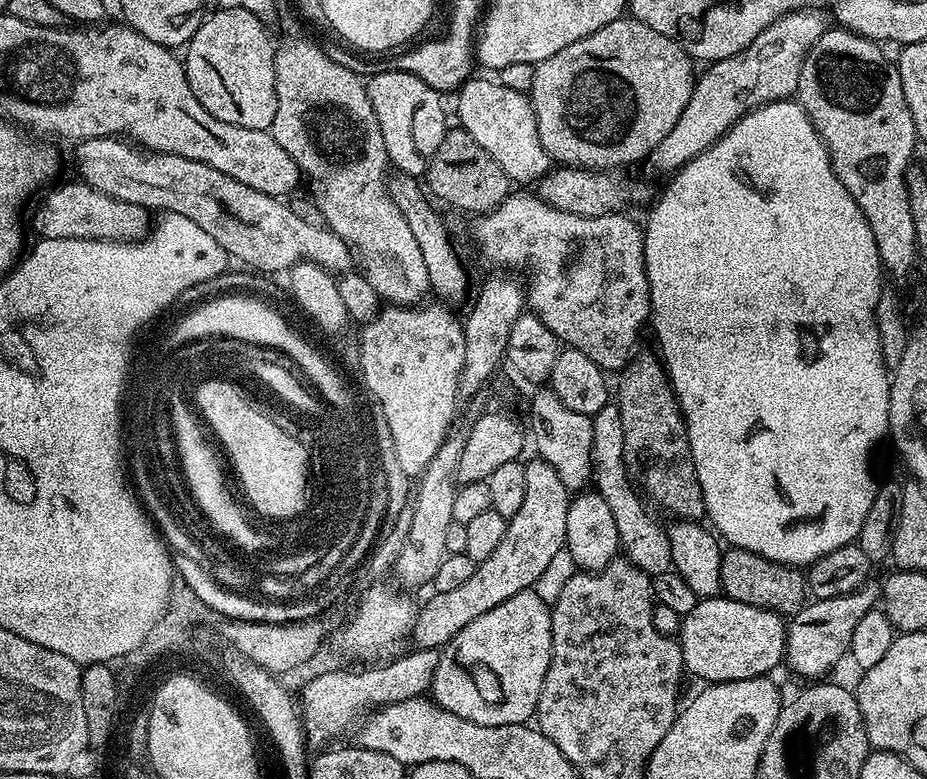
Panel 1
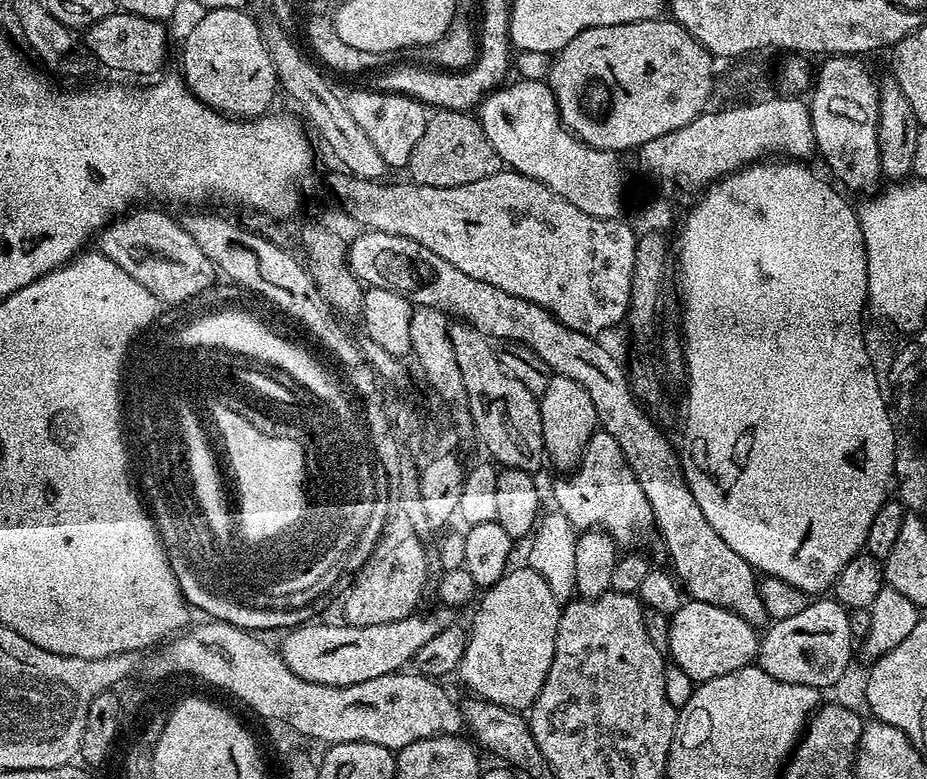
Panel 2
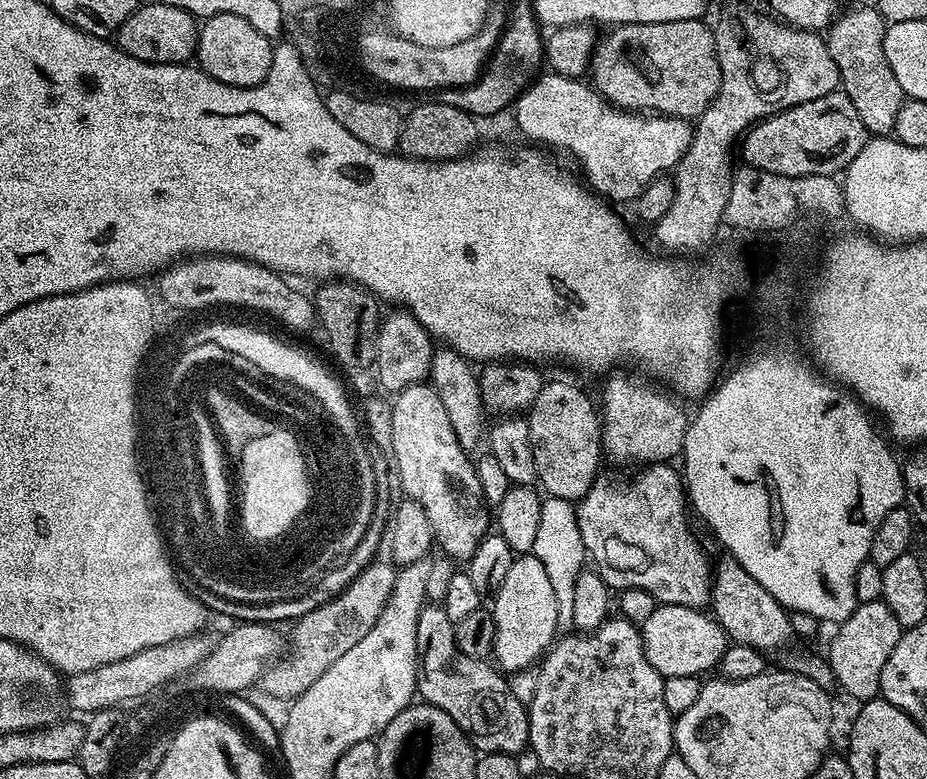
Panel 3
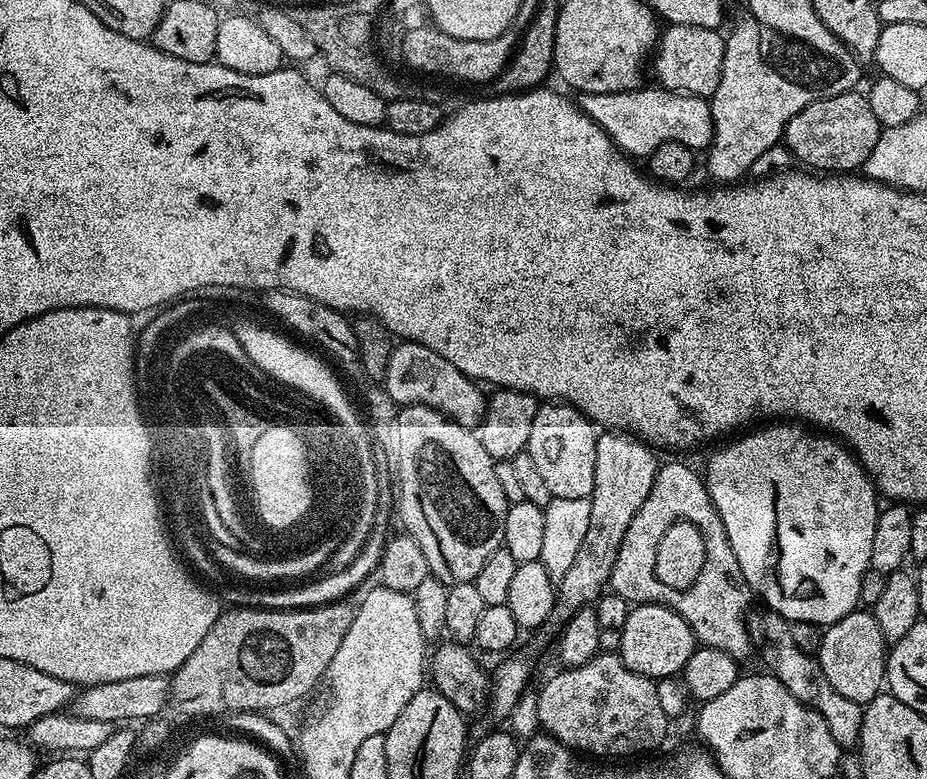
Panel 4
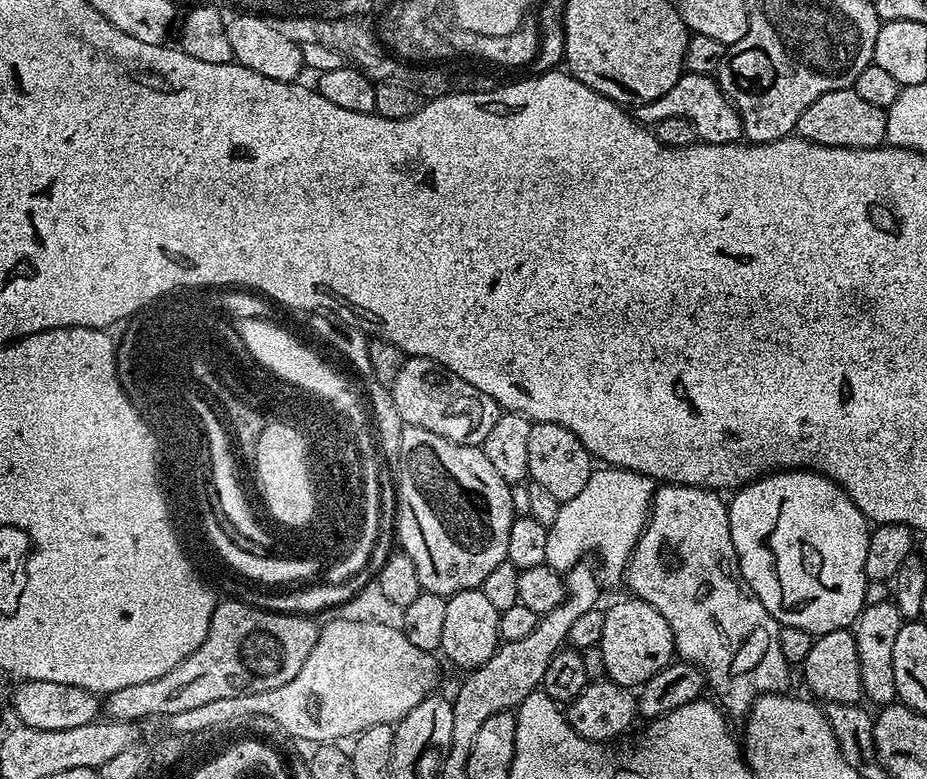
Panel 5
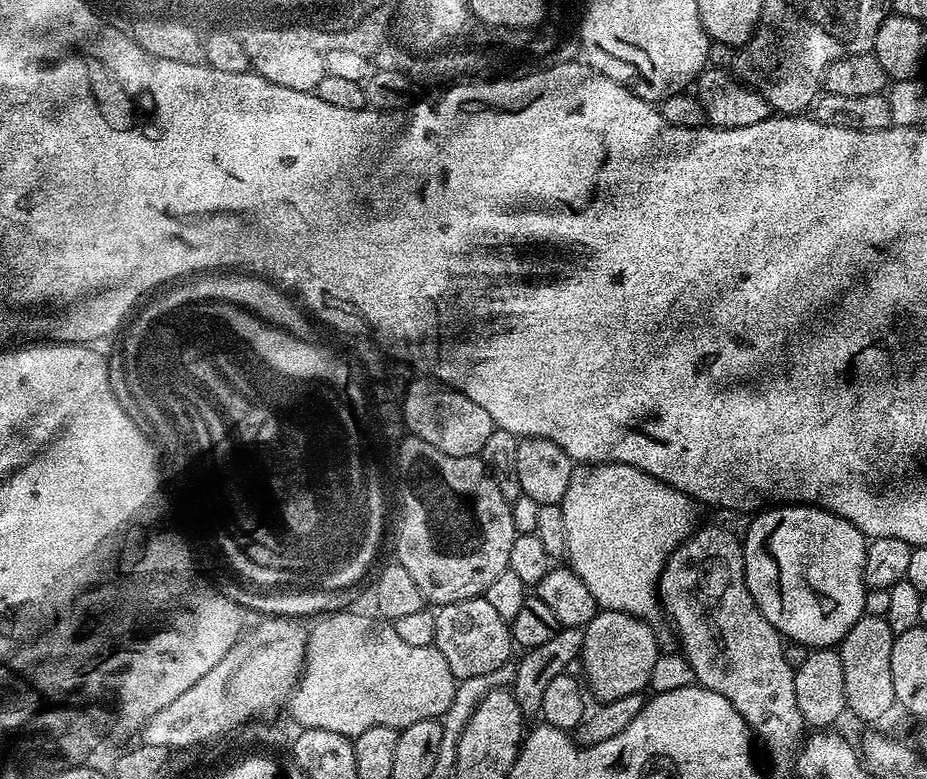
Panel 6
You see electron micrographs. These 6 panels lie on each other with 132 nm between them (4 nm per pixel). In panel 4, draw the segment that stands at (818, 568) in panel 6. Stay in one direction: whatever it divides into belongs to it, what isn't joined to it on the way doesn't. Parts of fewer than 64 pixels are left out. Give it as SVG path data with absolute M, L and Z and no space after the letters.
M768 422L763 426L753 427L751 430L737 435L736 438L737 440L733 444L728 444L725 448L714 449L709 454L708 465L702 468L702 472L704 485L708 488L712 505L716 507L722 518L726 538L734 550L734 558L738 558L738 566L753 593L759 599L761 596L768 603L765 605L771 611L777 612L779 616L783 616L789 622L801 620L802 622L827 626L846 618L846 614L857 611L857 605L860 604L862 574L867 572L870 567L870 549L874 543L874 526L880 517L880 508L878 503L876 504L878 493L872 479L864 475L862 465L857 462L856 457L839 439L829 438L820 430L809 430L800 422Z

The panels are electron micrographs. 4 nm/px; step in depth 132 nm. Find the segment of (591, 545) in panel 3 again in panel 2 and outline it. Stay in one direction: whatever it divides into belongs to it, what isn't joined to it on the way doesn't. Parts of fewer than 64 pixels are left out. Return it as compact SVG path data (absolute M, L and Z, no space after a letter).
M598 430L590 438L586 450L582 454L579 464L571 469L561 480L556 480L552 484L552 500L555 511L561 512L572 527L577 530L600 529L608 533L615 540L616 544L624 550L648 550L652 543L657 543L658 531L656 528L656 518L650 508L650 502L646 494L642 492L642 486L634 478L634 470L626 462L622 450L618 450L618 442L610 438L602 430Z

